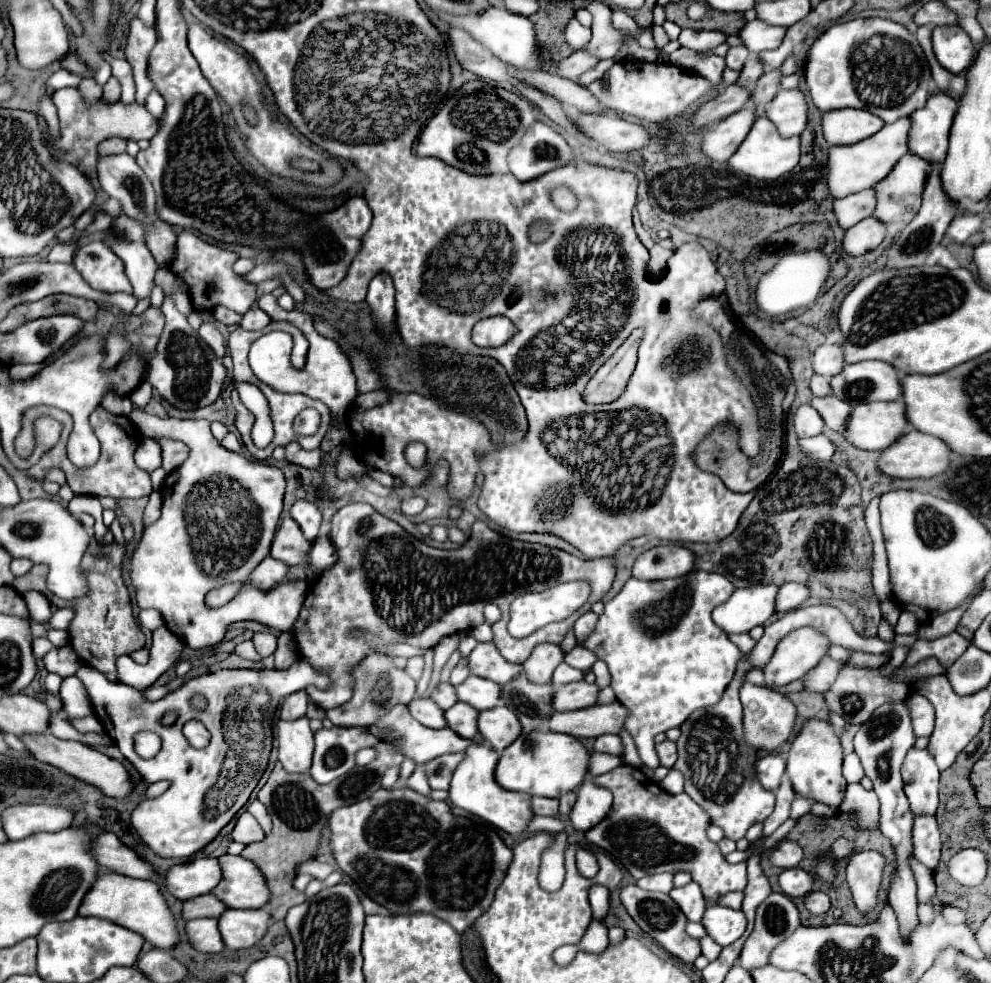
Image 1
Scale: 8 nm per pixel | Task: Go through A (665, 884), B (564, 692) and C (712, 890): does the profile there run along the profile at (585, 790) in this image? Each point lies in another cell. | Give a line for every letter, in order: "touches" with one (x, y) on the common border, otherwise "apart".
A: apart
B: apart
C: touches (611, 805)

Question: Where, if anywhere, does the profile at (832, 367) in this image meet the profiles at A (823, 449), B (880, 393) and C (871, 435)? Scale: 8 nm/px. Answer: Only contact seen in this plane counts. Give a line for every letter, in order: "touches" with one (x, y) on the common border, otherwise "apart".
A: apart
B: touches (839, 371)
C: apart

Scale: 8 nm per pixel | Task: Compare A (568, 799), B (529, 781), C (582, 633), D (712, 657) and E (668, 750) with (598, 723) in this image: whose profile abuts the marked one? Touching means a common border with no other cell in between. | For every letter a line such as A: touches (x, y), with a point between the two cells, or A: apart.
A: apart
B: touches (565, 733)
C: apart
D: touches (626, 709)
E: apart

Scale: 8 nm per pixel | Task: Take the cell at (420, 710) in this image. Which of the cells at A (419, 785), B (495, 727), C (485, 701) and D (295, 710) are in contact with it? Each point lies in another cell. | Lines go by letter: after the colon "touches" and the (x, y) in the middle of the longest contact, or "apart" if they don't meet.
A: apart
B: apart
C: apart
D: apart

